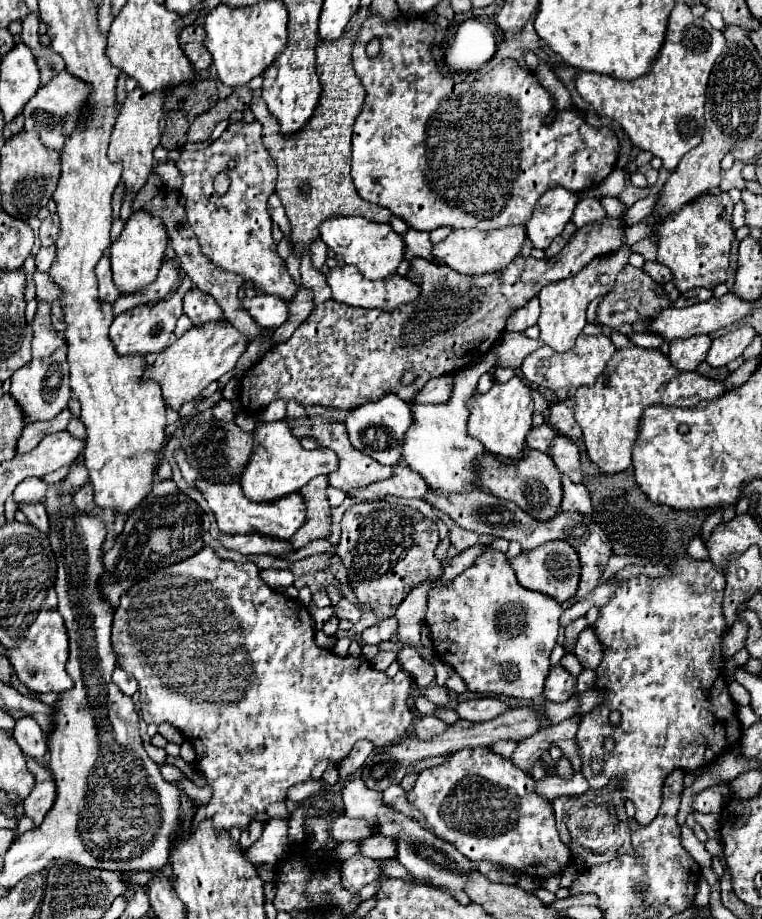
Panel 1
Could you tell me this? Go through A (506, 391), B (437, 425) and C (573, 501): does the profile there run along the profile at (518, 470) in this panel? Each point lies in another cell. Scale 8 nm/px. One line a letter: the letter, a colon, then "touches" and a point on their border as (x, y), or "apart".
A: touches (494, 455)
B: touches (480, 470)
C: touches (562, 493)

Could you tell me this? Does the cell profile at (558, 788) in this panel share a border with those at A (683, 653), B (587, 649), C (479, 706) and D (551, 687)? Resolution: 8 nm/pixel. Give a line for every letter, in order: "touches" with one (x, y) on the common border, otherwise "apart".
A: touches (585, 777)
B: apart
C: apart
D: apart

